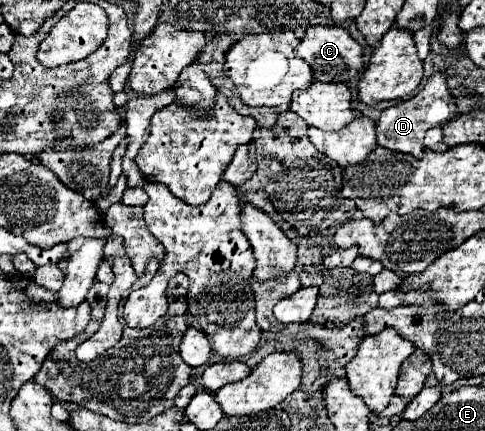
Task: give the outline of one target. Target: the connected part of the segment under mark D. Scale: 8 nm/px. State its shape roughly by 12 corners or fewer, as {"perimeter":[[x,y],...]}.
{"perimeter":[[446,77],[382,111],[378,145],[420,159],[424,133],[456,117]]}

